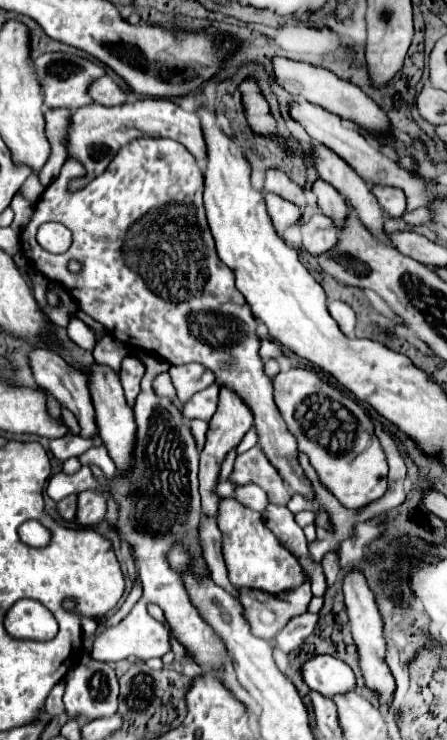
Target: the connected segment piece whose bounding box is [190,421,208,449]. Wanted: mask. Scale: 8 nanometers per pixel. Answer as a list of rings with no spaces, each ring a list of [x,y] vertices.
[[[190,421],[192,425],[192,433],[200,445],[200,449],[204,447],[204,435],[206,435],[206,429],[208,429],[208,423],[206,421]]]

